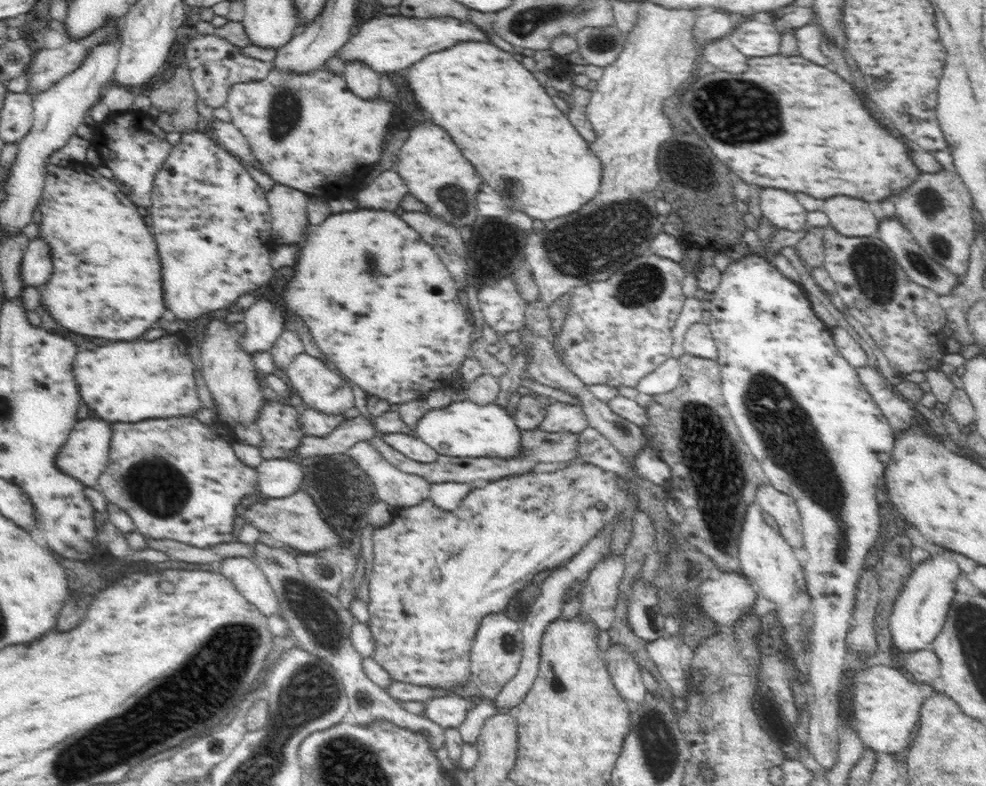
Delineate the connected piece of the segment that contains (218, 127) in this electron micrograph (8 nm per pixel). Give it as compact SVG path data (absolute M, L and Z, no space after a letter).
M214 119L212 120L212 124L210 124L210 128L214 130L216 139L218 139L232 155L238 158L238 160L243 160L243 162L248 162L252 166L261 169L259 162L253 157L246 137L234 124L220 122Z

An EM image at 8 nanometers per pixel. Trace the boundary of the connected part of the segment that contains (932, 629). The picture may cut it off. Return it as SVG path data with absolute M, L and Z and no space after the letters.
M940 546L930 550L931 557L912 566L912 572L907 578L894 607L889 615L888 624L894 644L894 652L900 658L908 652L916 652L929 647L931 642L940 634L944 626L952 600L954 600L954 582L963 576L958 564L947 553L950 550Z

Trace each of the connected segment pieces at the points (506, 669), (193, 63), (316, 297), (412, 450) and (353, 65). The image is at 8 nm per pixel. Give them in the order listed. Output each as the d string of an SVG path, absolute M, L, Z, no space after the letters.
M508 612L495 613L482 618L475 639L470 648L472 660L471 680L478 686L479 695L493 699L504 688L504 685L516 676L519 664L522 662L523 632L520 622L514 621Z
M199 34L186 44L186 66L191 72L191 79L200 97L212 108L220 108L226 105L228 90L240 82L260 81L268 76L271 63L246 56L241 53L241 47L230 44L224 38L215 34Z
M372 208L356 209L354 212L347 211L344 214L332 213L320 224L309 225L293 270L294 275L288 282L286 290L282 292L283 305L286 307L285 315L296 315L301 318L330 365L343 373L347 380L357 384L367 395L383 398L393 405L426 398L430 390L441 388L448 383L452 374L460 370L462 363L467 360L467 355L471 354L473 340L470 339L470 334L472 334L473 324L470 324L470 320L466 318L464 306L460 302L450 271L443 264L438 253L433 250L431 244L428 244L402 218L396 218L394 212L388 212L385 209L384 212L372 210Z
M380 433L379 437L398 452L418 463L432 463L440 456L436 450L418 437L403 433Z
M346 62L345 81L348 88L362 100L380 96L380 74L361 62Z

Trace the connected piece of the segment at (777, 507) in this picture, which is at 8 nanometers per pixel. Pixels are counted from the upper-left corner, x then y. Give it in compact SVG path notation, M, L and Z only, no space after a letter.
M768 482L756 488L756 502L776 520L777 531L792 548L803 546L803 526L797 504L780 487Z

